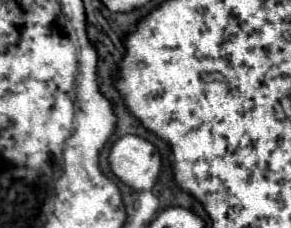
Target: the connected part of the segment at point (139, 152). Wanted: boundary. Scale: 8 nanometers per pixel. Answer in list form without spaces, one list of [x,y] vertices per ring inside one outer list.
[[[138,135],[120,137],[112,145],[108,159],[114,175],[136,191],[152,189],[162,167],[158,149]]]

